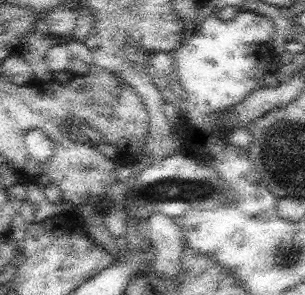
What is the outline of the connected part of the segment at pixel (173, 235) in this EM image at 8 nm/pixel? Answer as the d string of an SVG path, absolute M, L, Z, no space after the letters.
M162 212L147 217L147 228L154 245L154 271L161 278L175 278L180 271L180 259L187 246L181 222Z

